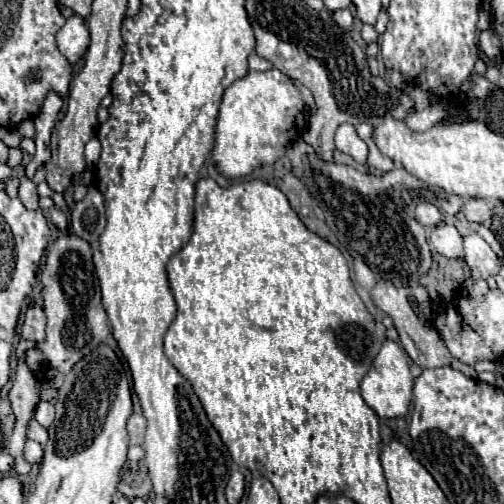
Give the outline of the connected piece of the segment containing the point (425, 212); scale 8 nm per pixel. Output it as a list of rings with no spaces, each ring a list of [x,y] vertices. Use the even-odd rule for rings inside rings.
[[[418,204],[414,214],[416,214],[416,220],[422,226],[436,226],[442,220],[442,216],[440,216],[440,212],[438,212],[438,208],[434,204]]]

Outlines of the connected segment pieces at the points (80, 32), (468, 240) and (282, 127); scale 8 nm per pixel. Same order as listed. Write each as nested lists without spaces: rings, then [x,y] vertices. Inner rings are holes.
[[[78,16],[68,18],[66,24],[58,30],[56,42],[58,42],[58,50],[68,58],[68,62],[76,64],[86,54],[88,44],[90,44],[88,26]]]
[[[470,232],[464,236],[464,258],[470,266],[472,276],[470,276],[470,280],[466,280],[462,284],[462,288],[470,288],[476,278],[494,276],[500,270],[498,256],[492,252],[488,242],[484,238],[480,238],[476,232]]]
[[[276,68],[266,72],[248,72],[224,92],[218,112],[212,162],[226,178],[240,178],[250,174],[256,166],[274,164],[286,154],[288,144],[302,138],[306,118],[306,104],[290,76]]]

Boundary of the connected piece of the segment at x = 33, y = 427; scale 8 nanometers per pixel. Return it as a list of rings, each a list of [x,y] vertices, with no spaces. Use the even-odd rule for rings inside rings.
[[[30,420],[30,424],[28,424],[28,438],[30,440],[36,440],[36,442],[40,442],[42,446],[48,442],[48,432],[46,432],[46,428],[42,428],[36,420]]]

